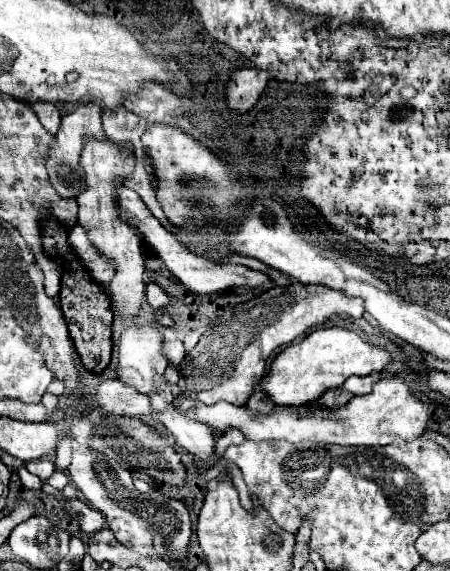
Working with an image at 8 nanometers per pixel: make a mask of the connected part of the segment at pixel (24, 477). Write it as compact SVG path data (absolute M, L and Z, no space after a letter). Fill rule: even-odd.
M20 469L20 471L18 471L18 475L20 475L20 481L22 481L22 485L24 485L26 489L42 491L42 479L40 479L40 477L36 477L36 475L28 473L26 469Z

